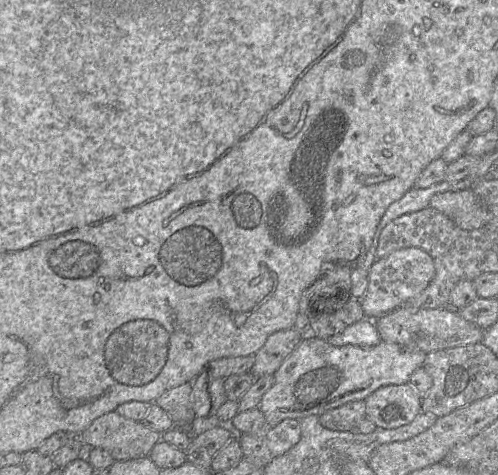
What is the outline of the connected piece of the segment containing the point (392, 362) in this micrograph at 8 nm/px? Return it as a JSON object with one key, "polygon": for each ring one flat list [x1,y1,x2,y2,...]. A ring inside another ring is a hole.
{"polygon":[[307,333,275,371,274,383,263,395,258,408,272,427,287,418,302,420,310,415,321,415,327,410,348,402,365,400,382,386,407,383,412,373,423,366,426,356,427,354,420,349,384,341,371,347,351,344,337,347,330,344,328,340]]}

